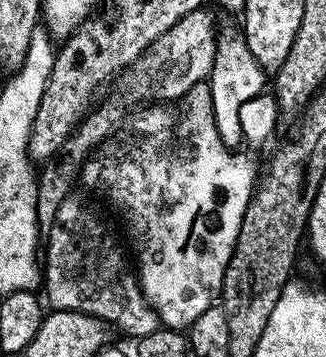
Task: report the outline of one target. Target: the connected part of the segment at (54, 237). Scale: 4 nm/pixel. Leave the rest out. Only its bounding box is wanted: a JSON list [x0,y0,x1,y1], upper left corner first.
[45,198,160,340]

